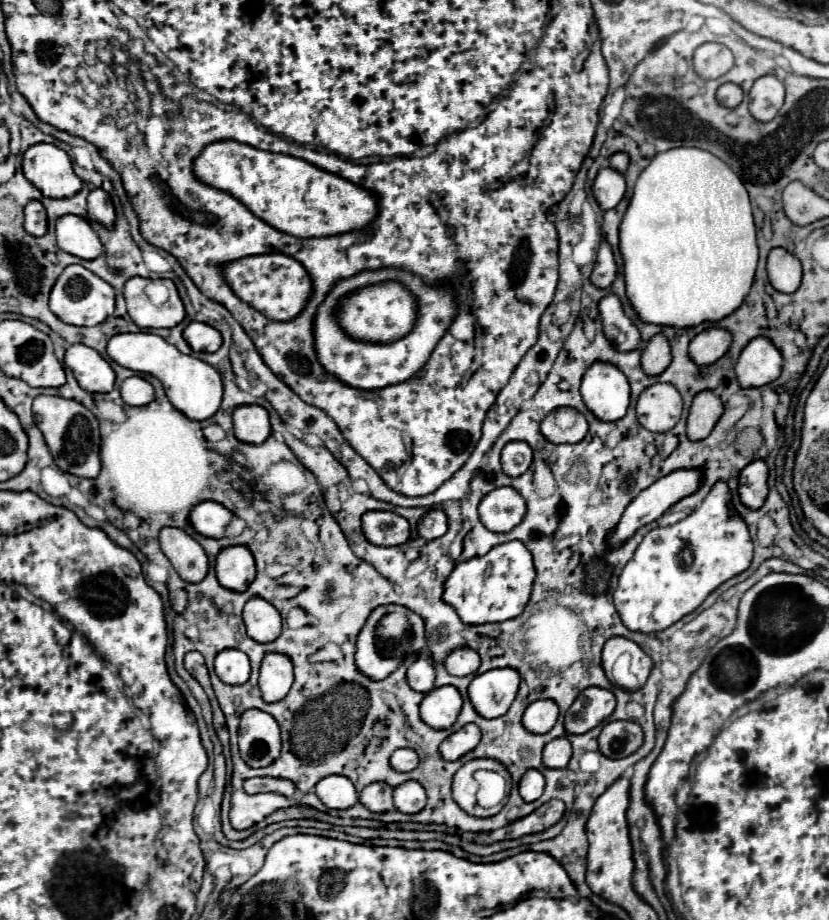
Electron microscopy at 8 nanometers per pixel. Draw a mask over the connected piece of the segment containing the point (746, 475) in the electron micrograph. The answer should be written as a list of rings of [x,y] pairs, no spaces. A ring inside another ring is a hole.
[[[753,460],[739,474],[739,496],[747,508],[757,510],[763,506],[769,492],[767,476],[769,476],[769,470],[765,460]]]

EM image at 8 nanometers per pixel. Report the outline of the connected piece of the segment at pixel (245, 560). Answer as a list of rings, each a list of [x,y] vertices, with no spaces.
[[[229,546],[219,552],[215,572],[223,588],[245,592],[255,580],[255,560],[245,546]]]

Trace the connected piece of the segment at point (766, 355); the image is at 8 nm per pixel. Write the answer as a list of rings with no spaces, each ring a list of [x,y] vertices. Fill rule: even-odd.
[[[757,336],[743,348],[735,364],[735,374],[743,388],[761,388],[779,378],[781,366],[783,356],[777,346],[769,338]]]

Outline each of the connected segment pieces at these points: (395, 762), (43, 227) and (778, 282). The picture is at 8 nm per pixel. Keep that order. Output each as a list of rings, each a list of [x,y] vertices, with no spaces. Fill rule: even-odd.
[[[399,748],[389,758],[389,764],[391,764],[391,768],[395,772],[411,772],[411,770],[415,770],[419,766],[419,762],[421,760],[419,760],[417,752],[411,750],[411,748]]]
[[[37,200],[25,206],[25,230],[31,236],[43,236],[47,232],[47,212]]]
[[[773,248],[767,258],[767,276],[779,292],[795,292],[801,284],[801,262],[785,248]]]

